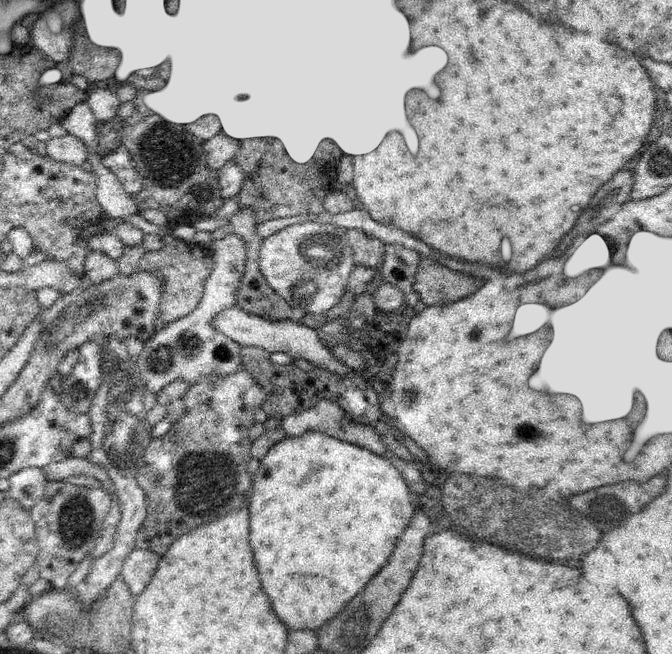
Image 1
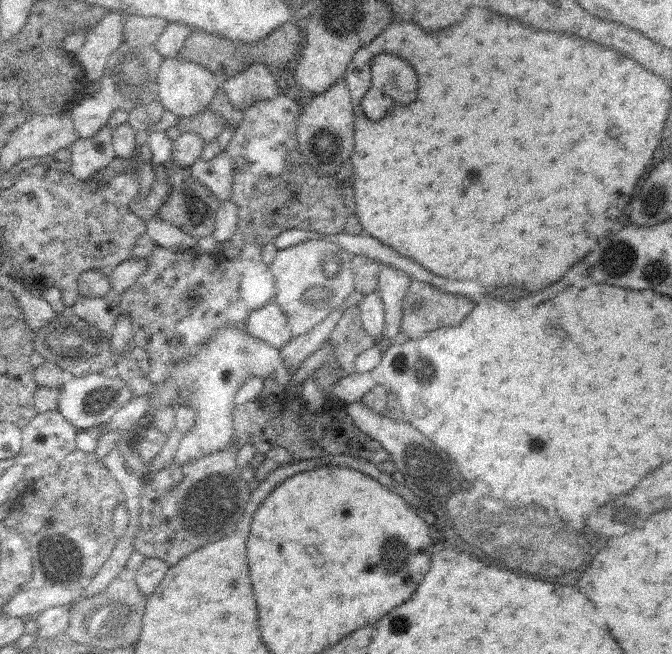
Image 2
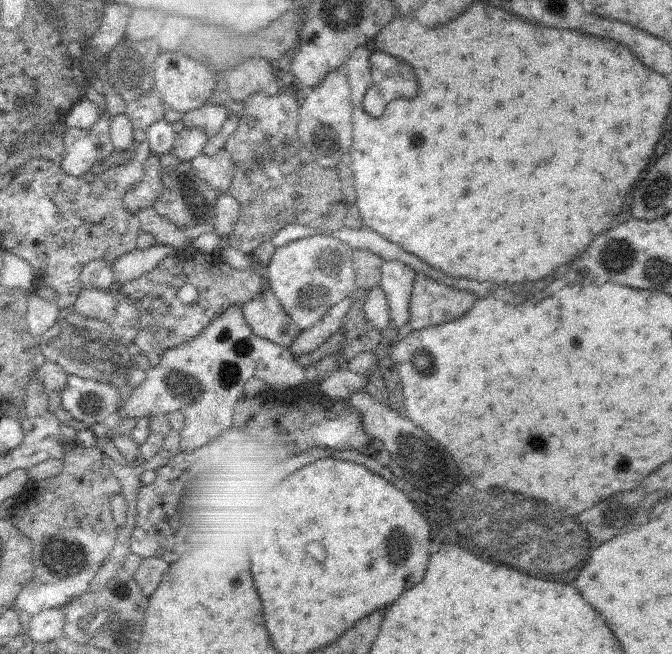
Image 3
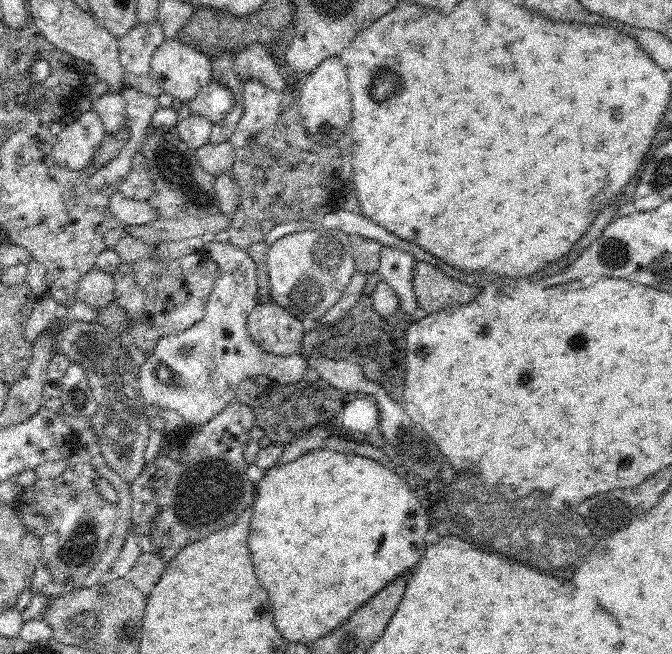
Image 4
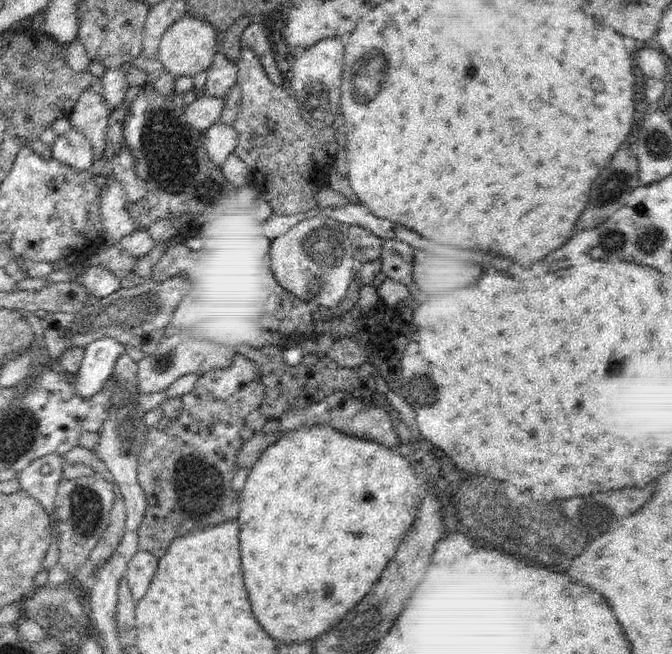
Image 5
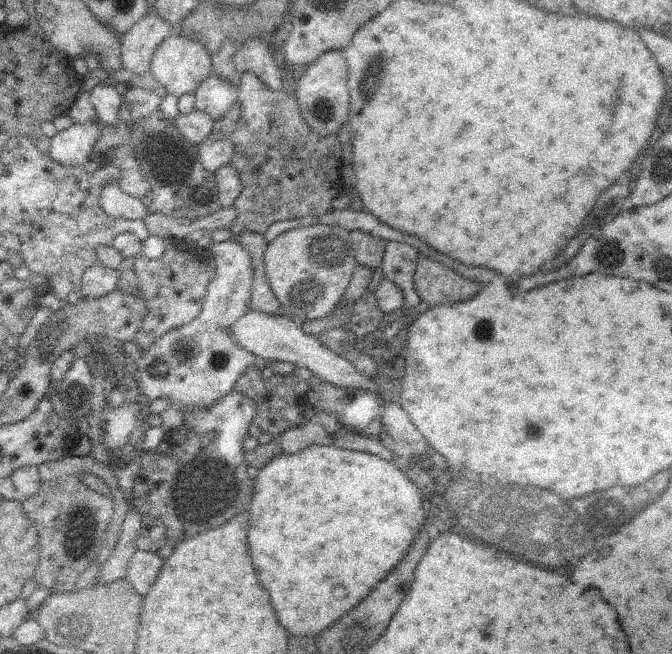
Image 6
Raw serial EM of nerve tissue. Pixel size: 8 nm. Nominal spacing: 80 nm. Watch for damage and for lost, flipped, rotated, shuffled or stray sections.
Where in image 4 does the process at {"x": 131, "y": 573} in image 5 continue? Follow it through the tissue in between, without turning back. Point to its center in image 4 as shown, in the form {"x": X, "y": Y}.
{"x": 149, "y": 569}

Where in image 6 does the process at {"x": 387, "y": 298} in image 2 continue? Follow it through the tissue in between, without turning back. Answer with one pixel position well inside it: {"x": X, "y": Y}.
{"x": 401, "y": 260}

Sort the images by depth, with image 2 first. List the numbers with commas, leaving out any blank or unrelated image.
2, 3, 4, 6, 1, 5

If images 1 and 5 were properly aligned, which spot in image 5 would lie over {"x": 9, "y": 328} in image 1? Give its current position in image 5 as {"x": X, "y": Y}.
{"x": 12, "y": 339}

